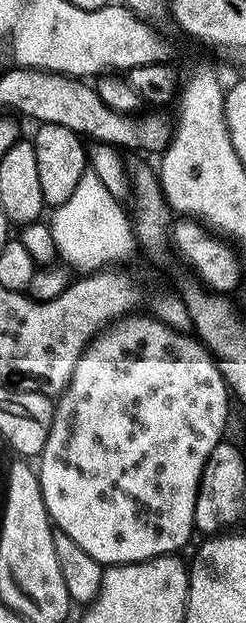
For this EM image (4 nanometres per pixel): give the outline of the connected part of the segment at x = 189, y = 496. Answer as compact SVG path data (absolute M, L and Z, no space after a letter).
M127 315L108 324L87 343L69 383L58 398L55 417L47 430L47 442L37 457L39 486L43 492L47 515L51 518L54 528L65 531L65 535L69 535L73 543L77 543L84 551L89 551L89 555L93 555L93 559L97 559L105 567L132 565L134 561L152 561L155 557L166 557L180 552L178 549L190 539L191 533L196 532L195 504L205 463L209 455L213 455L213 447L217 447L220 441L224 440L226 433L223 432L227 429L229 388L219 370L219 361L194 336L179 333L151 315L137 316Z

